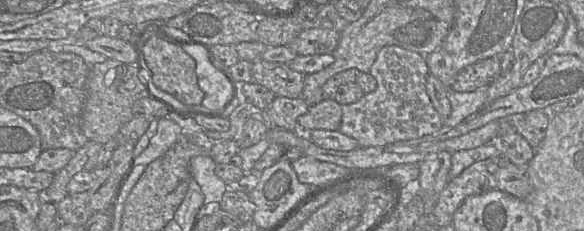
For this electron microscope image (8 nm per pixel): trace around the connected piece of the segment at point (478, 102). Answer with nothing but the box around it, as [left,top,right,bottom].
[443,86,488,127]

